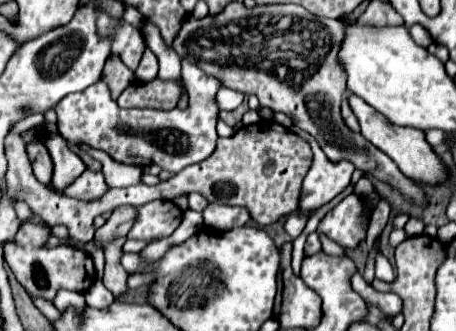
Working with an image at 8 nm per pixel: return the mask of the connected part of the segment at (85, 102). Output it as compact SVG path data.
M182 59L182 71L188 75L184 79L190 105L188 109L122 109L110 99L108 85L98 81L90 85L82 93L74 93L64 97L56 107L58 115L58 129L60 135L70 143L88 143L96 149L106 151L112 159L128 165L148 167L158 165L170 173L178 173L188 165L200 163L212 155L216 147L216 119L218 119L218 105L214 101L214 93L220 89L220 81L202 73L196 65Z

